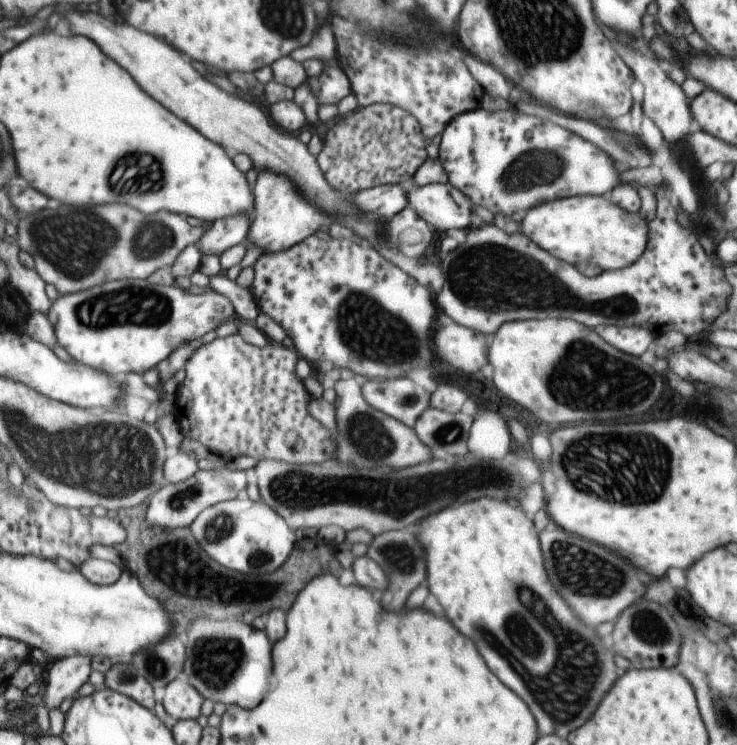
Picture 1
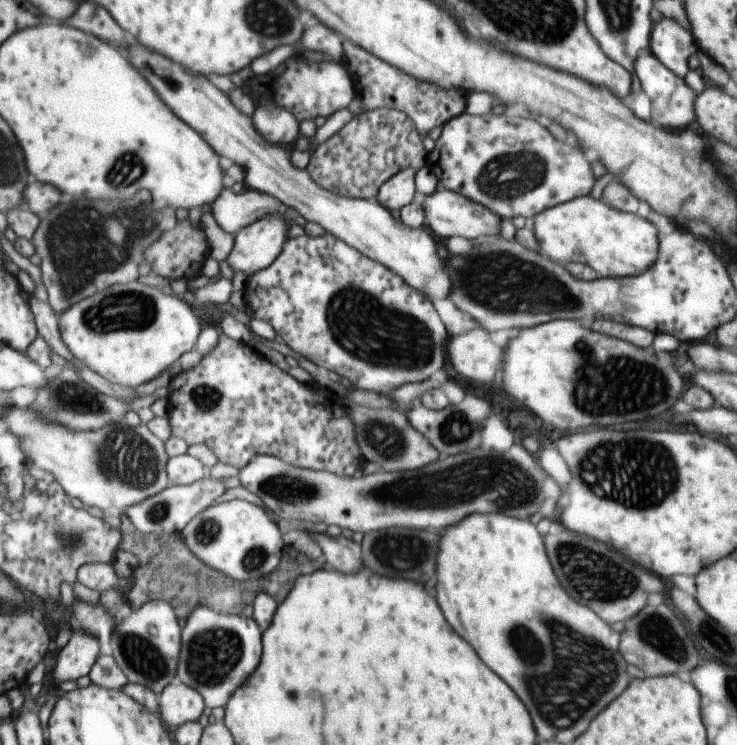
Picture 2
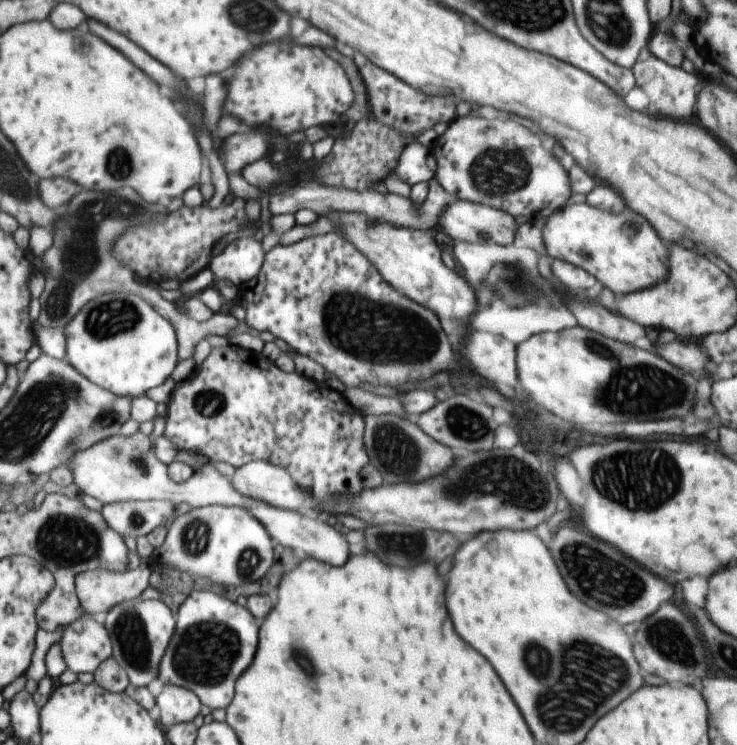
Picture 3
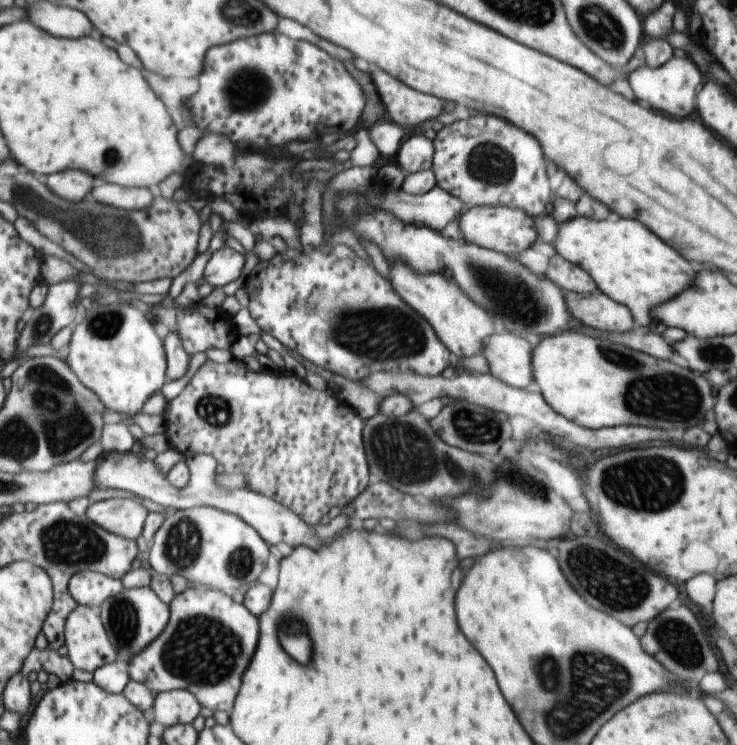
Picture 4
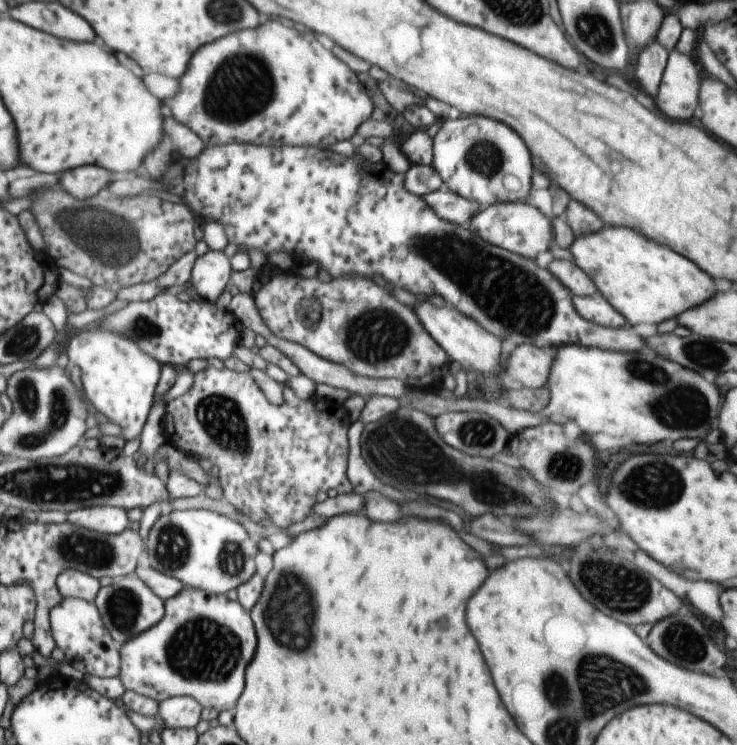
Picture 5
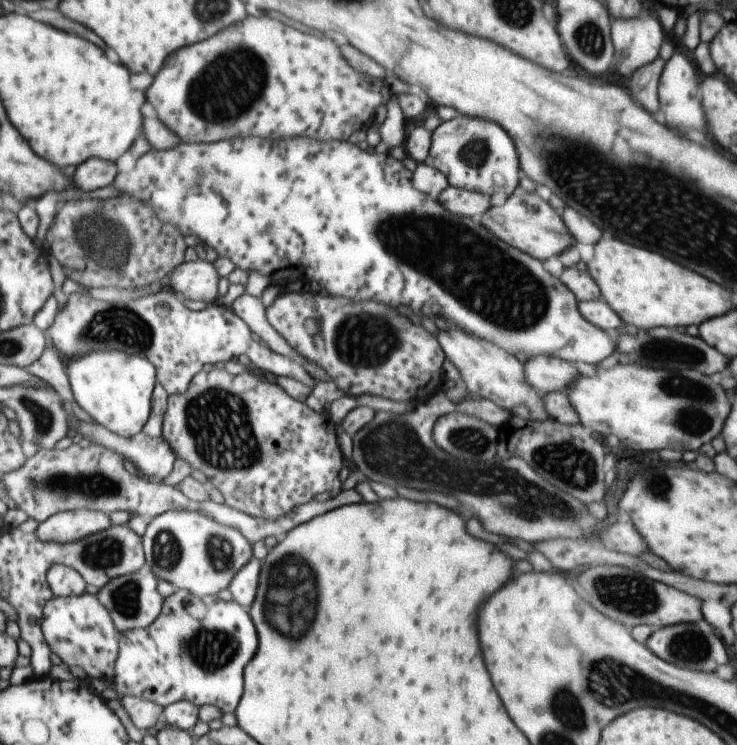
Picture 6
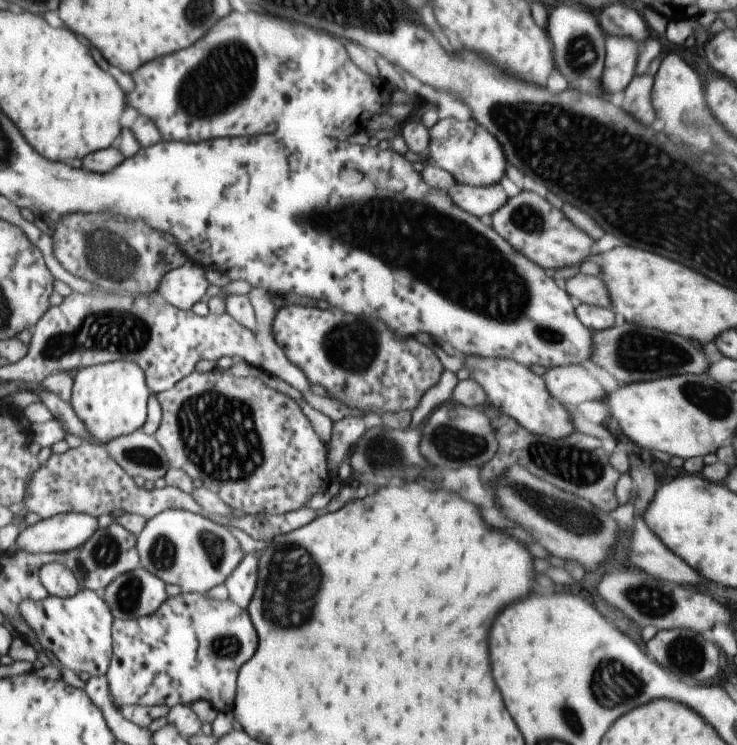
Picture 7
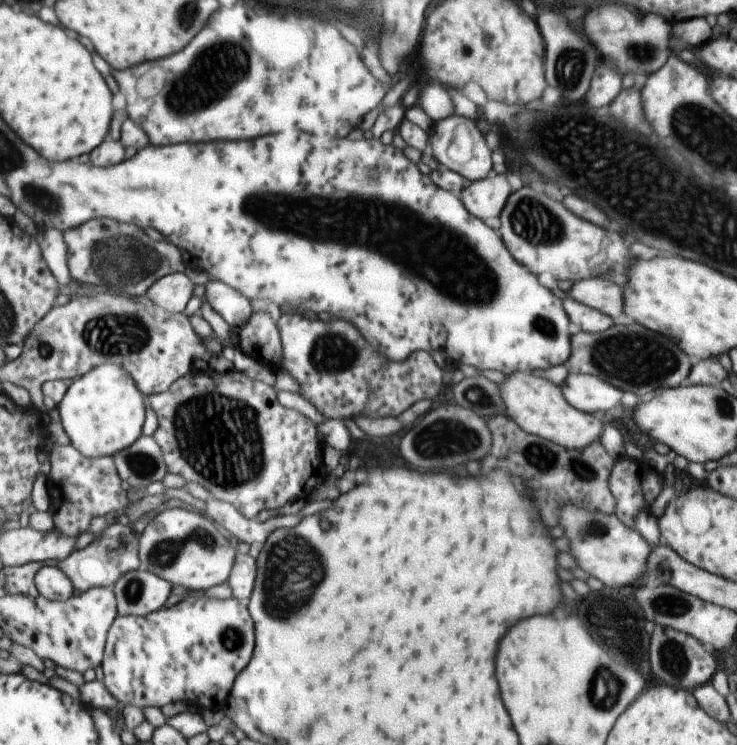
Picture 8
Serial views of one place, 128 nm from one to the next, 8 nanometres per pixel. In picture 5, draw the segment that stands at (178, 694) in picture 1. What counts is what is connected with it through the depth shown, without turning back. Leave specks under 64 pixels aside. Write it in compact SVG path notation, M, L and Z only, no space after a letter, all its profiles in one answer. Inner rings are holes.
M187 695L168 698L160 702L159 715L165 727L193 729L199 724L199 702Z

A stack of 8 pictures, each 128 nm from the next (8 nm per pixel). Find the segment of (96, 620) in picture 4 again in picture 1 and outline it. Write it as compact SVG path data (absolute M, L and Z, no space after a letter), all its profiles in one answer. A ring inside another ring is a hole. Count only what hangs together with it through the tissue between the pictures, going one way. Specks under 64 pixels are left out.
M69 656L57 659L46 674L46 693L42 700L51 712L61 706L63 700L75 698L83 684L89 682L93 672L91 656Z

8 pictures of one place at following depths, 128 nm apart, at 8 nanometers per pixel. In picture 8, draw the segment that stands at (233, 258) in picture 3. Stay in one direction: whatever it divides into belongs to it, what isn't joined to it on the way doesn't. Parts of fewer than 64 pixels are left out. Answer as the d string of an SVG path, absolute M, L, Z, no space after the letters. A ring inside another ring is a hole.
M183 273L164 276L154 283L144 298L172 313L185 312L195 296L195 282Z

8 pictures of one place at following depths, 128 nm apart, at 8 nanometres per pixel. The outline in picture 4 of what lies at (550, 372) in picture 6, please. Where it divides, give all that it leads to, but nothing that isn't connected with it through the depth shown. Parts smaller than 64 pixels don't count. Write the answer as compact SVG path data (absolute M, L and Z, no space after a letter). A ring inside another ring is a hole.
M493 333L483 343L490 375L507 385L524 388L533 380L531 372L531 344L521 333Z

